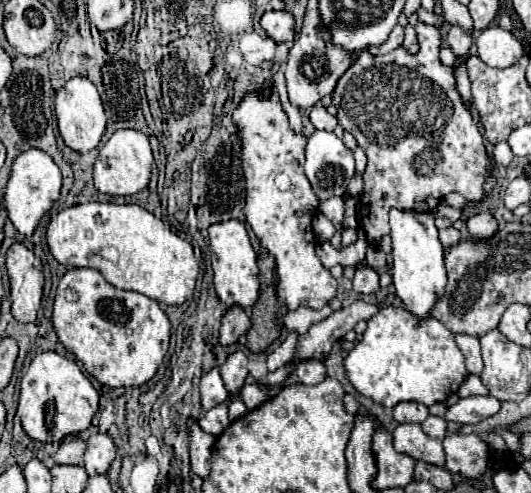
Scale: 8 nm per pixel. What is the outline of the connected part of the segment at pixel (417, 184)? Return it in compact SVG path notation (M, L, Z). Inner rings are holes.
M418 22L417 39L420 48L416 54L406 48L388 52L386 56L372 56L368 50L360 52L356 62L338 80L332 94L332 104L338 108L338 122L350 132L356 142L366 150L368 166L364 170L364 192L360 202L360 226L366 232L368 244L380 244L382 236L390 234L388 212L390 208L434 212L442 198L450 192L460 192L470 202L482 202L486 198L484 182L492 172L492 162L486 154L482 136L470 112L464 108L456 90L454 68L446 66L438 58L440 32L436 26ZM404 68L416 76L404 76Z

